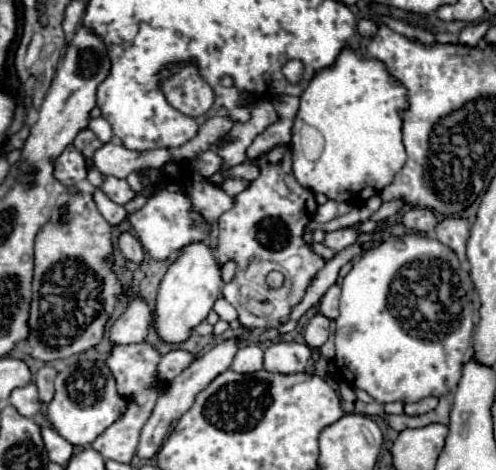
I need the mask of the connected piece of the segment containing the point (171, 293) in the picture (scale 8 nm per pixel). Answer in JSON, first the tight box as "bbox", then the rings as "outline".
{"bbox":[156,241,222,343],"outline":[[[194,241],[182,247],[178,259],[168,267],[162,277],[158,297],[156,297],[156,329],[158,335],[168,343],[180,343],[190,337],[192,329],[206,319],[218,291],[222,287],[220,265],[214,257],[214,249],[204,241]]]}

